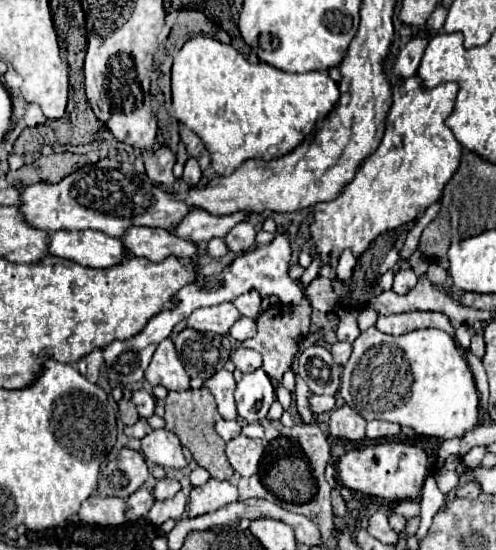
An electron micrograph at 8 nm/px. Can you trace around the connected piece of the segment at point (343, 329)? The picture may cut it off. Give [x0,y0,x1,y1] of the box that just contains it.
[336,311,360,343]

